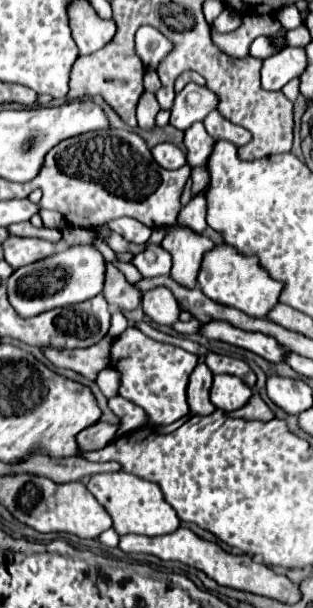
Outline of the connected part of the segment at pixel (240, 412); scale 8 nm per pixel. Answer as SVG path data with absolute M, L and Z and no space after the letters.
M254 393L252 399L250 399L244 407L232 411L230 415L232 415L232 417L242 417L242 419L258 419L258 421L270 421L270 419L274 419L274 413L272 413L270 407L260 399L258 393Z

